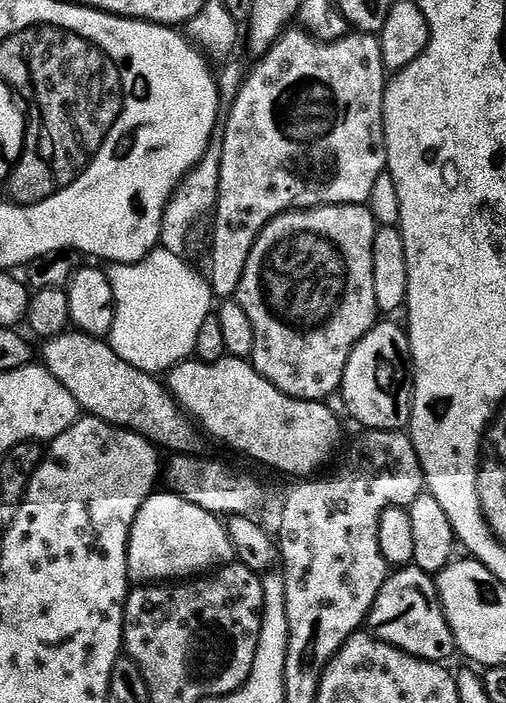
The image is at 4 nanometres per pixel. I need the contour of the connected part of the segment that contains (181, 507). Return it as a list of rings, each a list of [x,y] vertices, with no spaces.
[[[160,490],[148,497],[134,520],[128,543],[128,579],[140,586],[184,582],[219,570],[237,556],[228,525],[221,517],[186,502],[171,490]]]

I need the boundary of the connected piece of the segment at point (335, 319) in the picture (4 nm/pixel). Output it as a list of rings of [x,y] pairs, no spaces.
[[[331,204],[325,208],[305,208],[283,212],[264,227],[262,234],[254,242],[254,250],[250,250],[250,258],[246,262],[246,270],[242,274],[238,299],[242,310],[250,317],[254,325],[254,350],[250,363],[257,372],[262,373],[279,392],[286,393],[296,400],[327,401],[331,392],[339,393],[344,382],[346,362],[354,350],[354,346],[372,329],[378,320],[378,309],[374,298],[374,238],[378,225],[374,214],[363,204]]]

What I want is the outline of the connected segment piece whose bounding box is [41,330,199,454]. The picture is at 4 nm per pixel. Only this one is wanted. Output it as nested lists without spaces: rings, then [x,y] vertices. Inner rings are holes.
[[[69,330],[45,341],[41,345],[43,367],[74,395],[87,415],[130,429],[165,451],[195,453],[199,435],[167,387],[155,375],[130,366],[107,341],[94,337],[91,333]]]

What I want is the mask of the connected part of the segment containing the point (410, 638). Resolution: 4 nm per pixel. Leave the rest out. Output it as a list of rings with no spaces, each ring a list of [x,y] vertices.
[[[400,566],[389,575],[382,586],[378,598],[368,614],[366,628],[376,639],[402,650],[406,654],[418,657],[419,660],[433,662],[448,662],[453,655],[457,655],[456,639],[448,625],[444,607],[440,605],[440,592],[436,589],[436,581],[429,573],[415,566]]]

